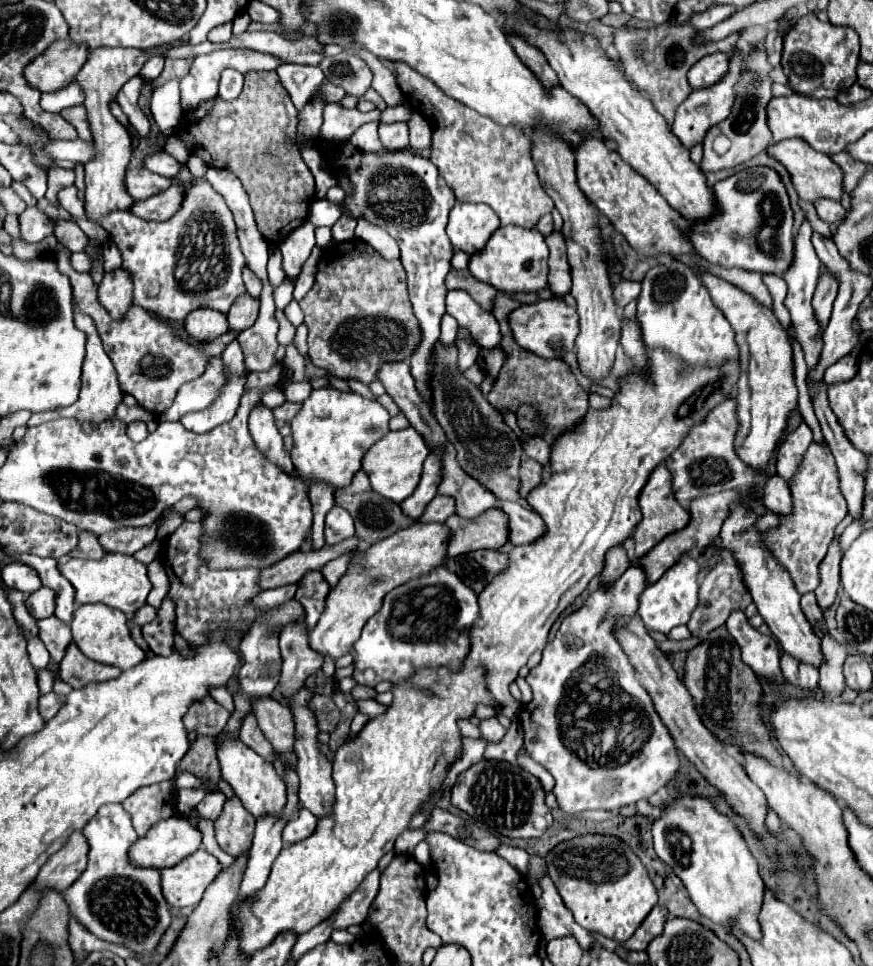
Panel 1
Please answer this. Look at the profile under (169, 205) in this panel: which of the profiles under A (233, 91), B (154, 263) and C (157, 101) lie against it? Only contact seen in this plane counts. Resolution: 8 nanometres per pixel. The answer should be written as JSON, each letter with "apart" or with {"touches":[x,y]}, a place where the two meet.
{"A":"apart","B":{"touches":[164,220]},"C":"apart"}

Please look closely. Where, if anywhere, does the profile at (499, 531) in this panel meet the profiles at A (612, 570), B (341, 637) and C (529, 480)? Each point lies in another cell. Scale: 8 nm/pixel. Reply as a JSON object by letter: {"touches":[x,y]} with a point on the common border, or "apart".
{"A":"apart","B":{"touches":[447,541]},"C":"apart"}

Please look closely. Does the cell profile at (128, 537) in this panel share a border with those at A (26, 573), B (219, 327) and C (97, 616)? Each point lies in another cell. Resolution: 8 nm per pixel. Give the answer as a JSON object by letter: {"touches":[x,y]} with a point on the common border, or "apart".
{"A":"apart","B":"apart","C":"apart"}

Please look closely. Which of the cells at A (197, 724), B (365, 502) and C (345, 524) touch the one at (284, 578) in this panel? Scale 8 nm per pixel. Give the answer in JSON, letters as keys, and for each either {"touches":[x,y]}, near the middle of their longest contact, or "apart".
{"A":"apart","B":{"touches":[360,539]},"C":{"touches":[340,541]}}

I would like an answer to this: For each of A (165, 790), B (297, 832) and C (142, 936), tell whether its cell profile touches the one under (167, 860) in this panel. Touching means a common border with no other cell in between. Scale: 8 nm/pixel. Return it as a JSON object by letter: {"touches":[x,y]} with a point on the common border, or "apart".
{"A":{"touches":[156,823]},"B":"apart","C":{"touches":[136,866]}}

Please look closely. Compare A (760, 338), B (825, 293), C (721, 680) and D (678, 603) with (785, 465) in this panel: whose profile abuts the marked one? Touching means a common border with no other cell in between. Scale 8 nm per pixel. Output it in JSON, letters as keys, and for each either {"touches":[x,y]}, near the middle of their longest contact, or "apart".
{"A":{"touches":[779,444]},"B":"apart","C":"apart","D":"apart"}

